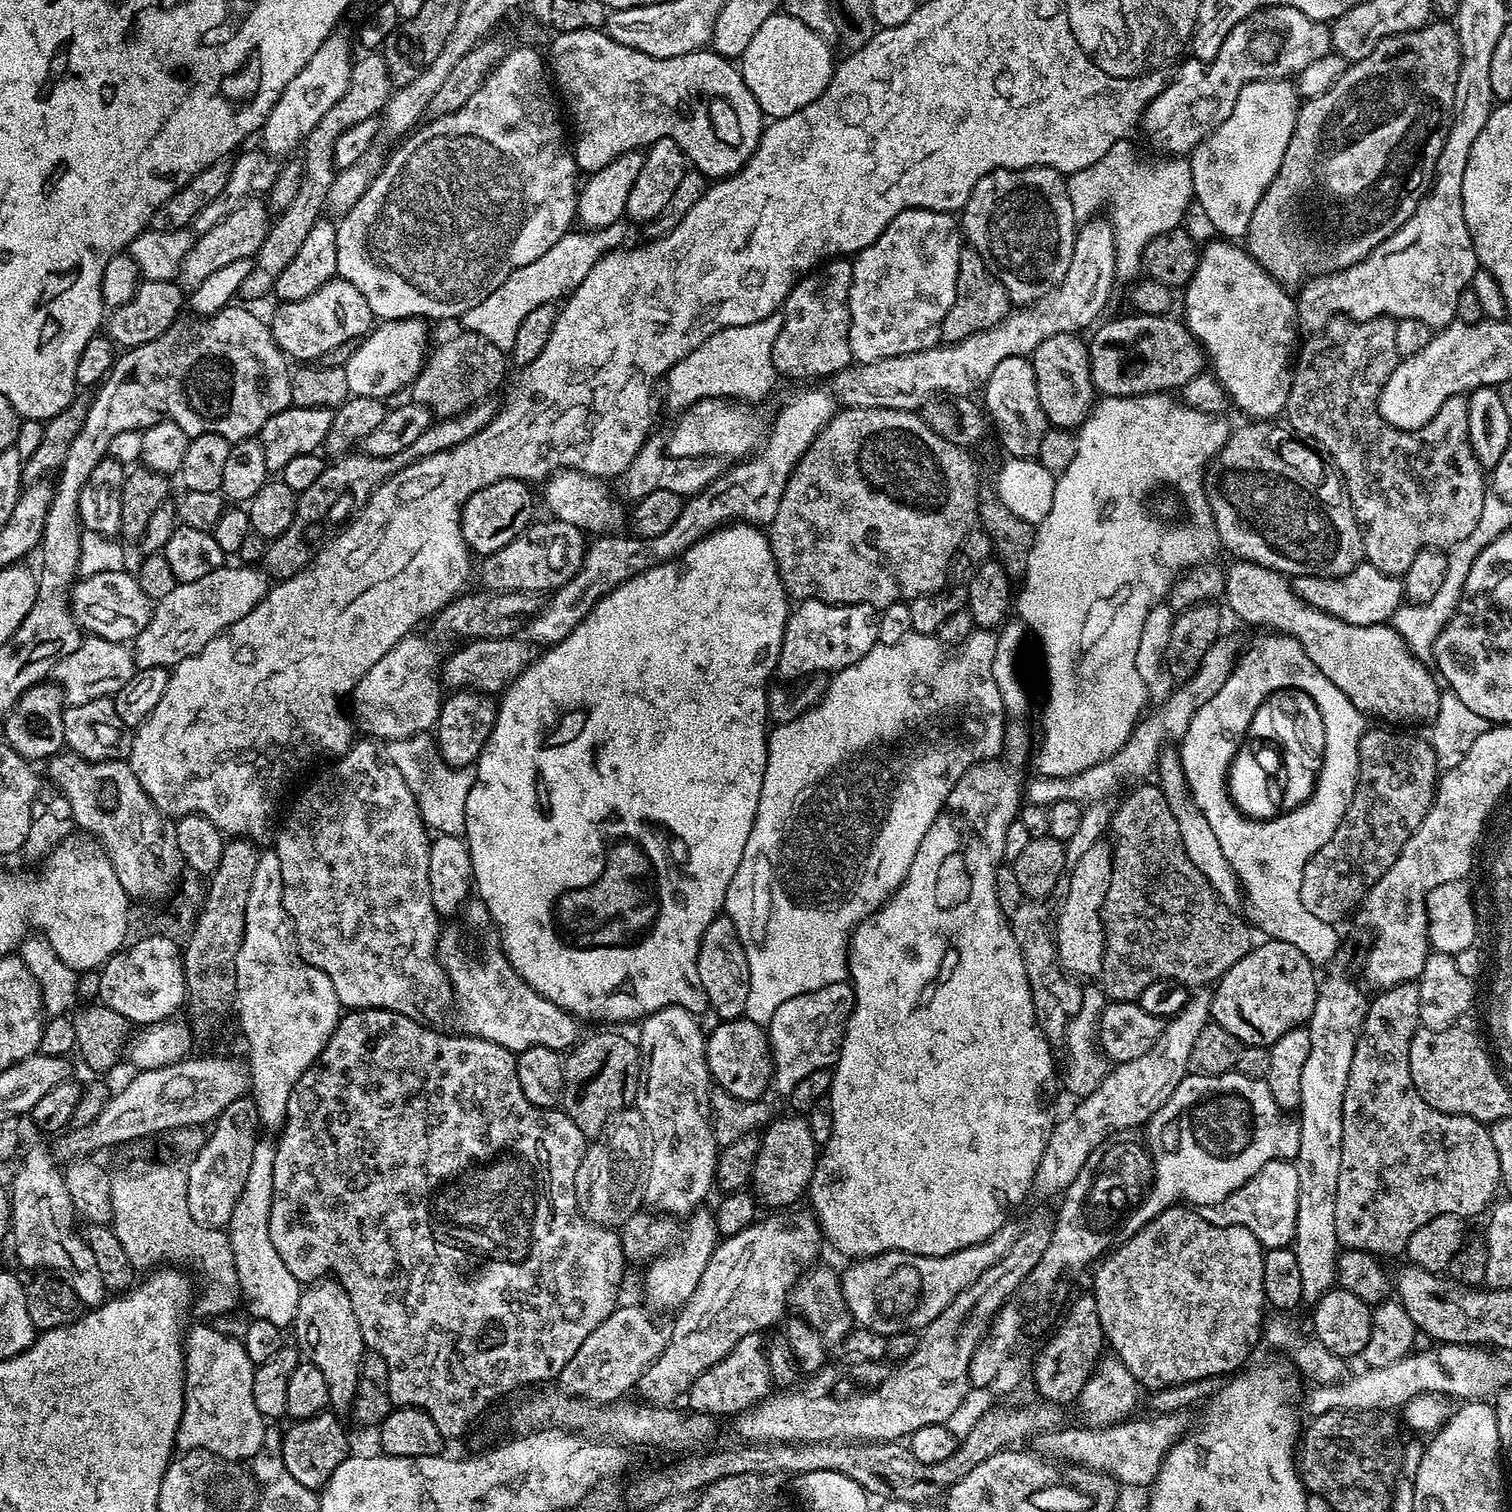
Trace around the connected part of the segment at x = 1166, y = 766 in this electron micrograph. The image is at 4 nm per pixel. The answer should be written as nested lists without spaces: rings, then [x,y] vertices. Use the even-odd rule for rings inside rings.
[[[1165,745],[1160,750],[1158,760],[1155,764],[1156,778],[1158,787],[1166,798],[1167,805],[1170,806],[1171,813],[1174,814],[1174,820],[1178,824],[1178,830],[1181,831],[1183,846],[1186,849],[1187,857],[1190,858],[1201,874],[1210,882],[1221,902],[1230,909],[1237,909],[1242,904],[1244,896],[1239,884],[1239,880],[1234,874],[1232,867],[1225,860],[1221,847],[1218,846],[1217,838],[1214,837],[1214,830],[1211,830],[1210,824],[1206,822],[1205,815],[1196,810],[1196,805],[1192,800],[1188,783],[1185,778],[1185,770],[1181,764],[1179,749]]]

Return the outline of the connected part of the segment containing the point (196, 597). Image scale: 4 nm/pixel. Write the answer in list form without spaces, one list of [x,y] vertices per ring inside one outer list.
[[[221,566],[193,584],[177,583],[166,598],[159,600],[152,609],[149,624],[134,641],[137,668],[171,669],[178,662],[198,655],[206,642],[238,622],[238,618],[246,618],[246,614],[258,606],[270,587],[269,577],[252,566],[228,567]]]

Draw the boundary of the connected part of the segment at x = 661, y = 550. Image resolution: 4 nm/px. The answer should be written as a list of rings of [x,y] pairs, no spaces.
[[[812,386],[809,392],[804,392],[801,396],[796,397],[794,400],[790,401],[788,405],[785,406],[784,409],[781,410],[780,414],[776,418],[776,422],[772,426],[772,437],[767,437],[766,443],[753,455],[751,458],[741,459],[739,462],[733,463],[731,467],[725,470],[717,480],[714,482],[710,482],[710,486],[706,486],[702,491],[696,493],[695,496],[689,496],[684,500],[684,508],[678,514],[678,522],[674,522],[674,526],[670,526],[670,530],[666,530],[666,534],[658,534],[654,538],[641,538],[635,534],[629,535],[630,538],[627,540],[626,537],[620,536],[624,534],[604,534],[599,538],[593,539],[596,540],[587,545],[587,553],[584,557],[584,564],[578,570],[576,574],[565,585],[553,591],[551,595],[547,597],[546,603],[543,605],[542,611],[535,618],[529,619],[526,624],[526,632],[528,628],[528,633],[526,633],[527,639],[531,641],[533,645],[539,646],[539,644],[544,644],[543,646],[551,646],[553,644],[560,644],[568,637],[569,634],[572,633],[573,630],[577,628],[582,621],[586,618],[586,614],[590,614],[590,610],[594,605],[597,604],[600,599],[604,596],[608,596],[616,589],[619,584],[625,584],[626,581],[631,578],[631,576],[636,576],[640,572],[645,572],[648,568],[653,568],[654,566],[658,566],[659,564],[665,564],[668,560],[675,560],[676,557],[681,556],[686,549],[688,549],[692,544],[696,544],[699,542],[702,537],[708,536],[710,533],[715,532],[716,529],[725,527],[733,522],[743,522],[746,524],[750,524],[753,526],[768,526],[771,525],[772,519],[774,518],[774,514],[778,514],[778,502],[782,502],[782,494],[786,490],[786,486],[788,485],[788,479],[792,476],[792,471],[796,468],[796,465],[799,464],[800,460],[806,454],[806,450],[811,446],[814,442],[814,438],[817,434],[823,430],[828,423],[832,420],[833,416],[836,415],[838,411],[838,401],[835,396],[832,395],[831,391],[827,387],[824,388],[816,388],[820,386]]]

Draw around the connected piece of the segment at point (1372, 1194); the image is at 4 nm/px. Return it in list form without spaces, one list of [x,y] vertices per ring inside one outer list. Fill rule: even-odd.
[[[1418,983],[1396,984],[1393,988],[1377,991],[1375,995],[1376,997],[1371,997],[1368,1012],[1364,1015],[1364,1025],[1360,1028],[1360,1036],[1354,1046],[1354,1062],[1350,1062],[1350,1078],[1346,1082],[1346,1094],[1342,1102],[1342,1170],[1338,1170],[1338,1202],[1334,1206],[1334,1226],[1336,1227],[1336,1242],[1341,1249],[1353,1252],[1370,1252],[1377,1258],[1385,1258],[1384,1256],[1396,1256],[1399,1252],[1401,1255],[1408,1247],[1410,1234],[1414,1234],[1414,1230],[1418,1230],[1418,1226],[1422,1226],[1442,1214],[1461,1218],[1478,1215],[1484,1207],[1487,1209],[1497,1199],[1497,1197],[1495,1198],[1496,1191],[1498,1193],[1501,1191],[1502,1181],[1498,1166],[1498,1150],[1494,1150],[1489,1125],[1469,1116],[1451,1116],[1449,1112],[1439,1112],[1437,1108],[1430,1106],[1422,1099],[1410,1078],[1408,1051],[1414,1034],[1421,1028],[1420,1011],[1418,1010]]]

